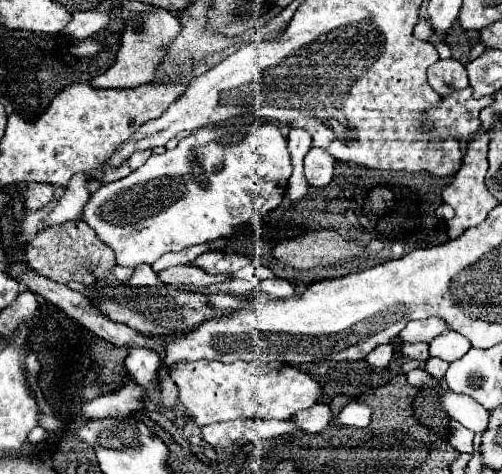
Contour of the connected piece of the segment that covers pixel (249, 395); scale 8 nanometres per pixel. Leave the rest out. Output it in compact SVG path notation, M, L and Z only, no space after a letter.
M180 362L172 368L170 376L178 386L182 404L200 428L236 418L288 420L298 410L314 406L322 392L318 382L314 382L308 374L280 362Z

